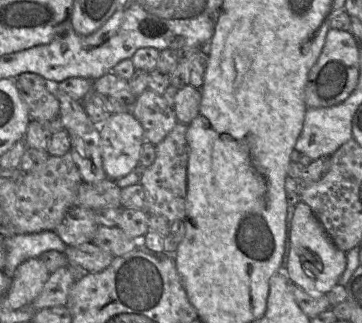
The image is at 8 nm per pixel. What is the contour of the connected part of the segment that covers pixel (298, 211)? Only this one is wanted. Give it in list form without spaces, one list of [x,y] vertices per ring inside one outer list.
[[[298,202],[291,221],[290,250],[284,271],[290,282],[308,294],[327,294],[338,284],[346,265],[346,253],[333,243],[311,208]]]

